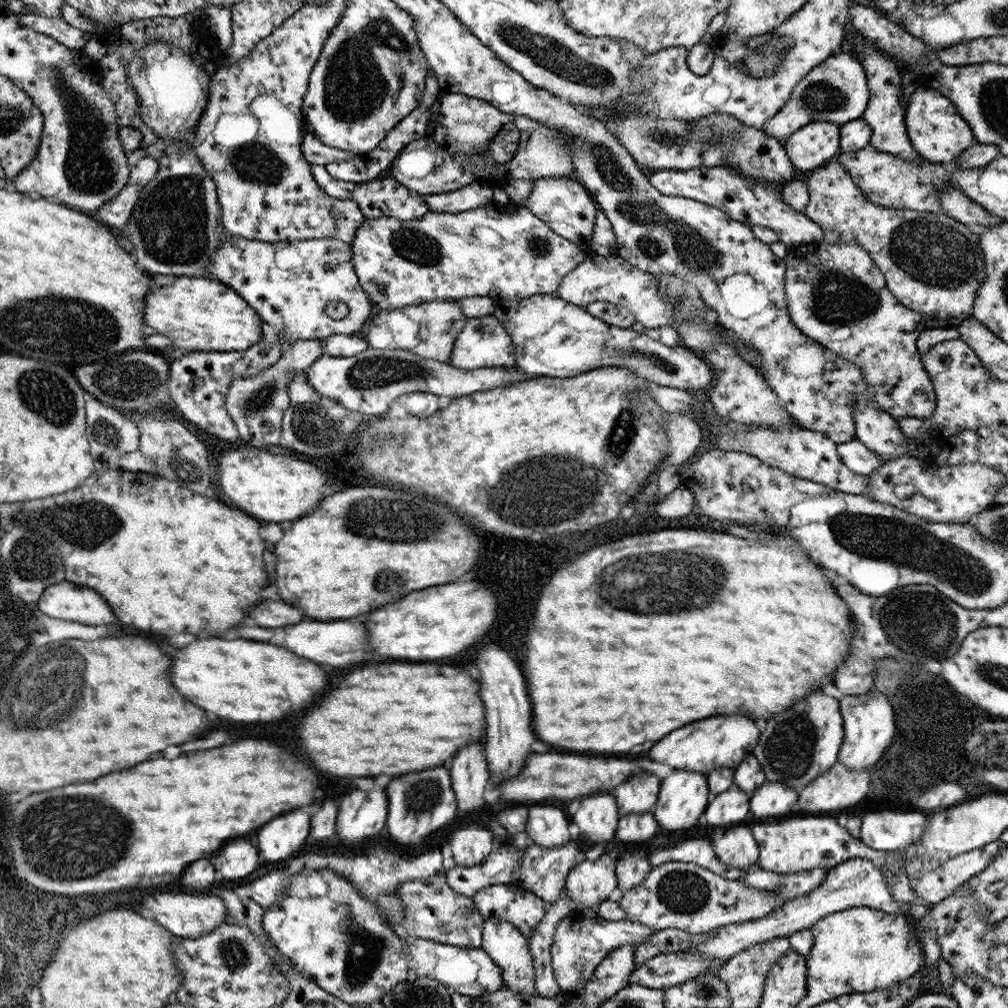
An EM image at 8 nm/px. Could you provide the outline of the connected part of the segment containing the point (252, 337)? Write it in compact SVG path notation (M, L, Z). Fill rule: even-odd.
M180 276L172 286L152 292L146 300L146 324L158 334L172 340L170 348L185 348L191 352L245 351L261 340L262 323L257 309L228 285L208 278Z

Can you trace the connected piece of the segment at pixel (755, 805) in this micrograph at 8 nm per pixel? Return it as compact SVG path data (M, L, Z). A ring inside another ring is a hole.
M765 783L749 798L750 820L770 820L790 816L797 812L798 790L781 783Z

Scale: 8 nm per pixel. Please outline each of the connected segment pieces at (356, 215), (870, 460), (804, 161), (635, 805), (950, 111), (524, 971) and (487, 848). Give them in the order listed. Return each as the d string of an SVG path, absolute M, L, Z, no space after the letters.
M336 198L332 207L333 216L337 218L338 228L334 231L334 236L330 236L330 238L351 244L354 242L356 232L360 230L362 222L366 222L366 216L362 214L359 204L352 199Z
M858 439L837 443L837 451L842 462L859 475L868 477L883 465L883 460Z
M822 120L799 128L783 143L798 170L814 171L840 154L839 142L839 125Z
M643 770L634 773L634 777L628 778L619 784L613 795L619 806L619 814L629 814L629 812L648 812L657 803L657 798L661 789L661 780L650 770Z
M932 85L910 94L906 104L904 124L915 151L925 160L951 165L966 150L976 143L969 124L957 111L955 104Z
M485 919L482 950L502 969L504 989L520 995L536 996L533 958L529 951L529 939L505 920Z
M464 826L458 832L454 832L452 836L452 856L458 866L474 866L480 864L483 860L492 853L494 839L490 830L480 830L478 826Z

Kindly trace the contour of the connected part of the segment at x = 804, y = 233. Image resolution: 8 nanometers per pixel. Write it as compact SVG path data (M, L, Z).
M728 166L702 167L687 171L663 170L648 173L649 183L666 196L681 196L682 198L697 200L719 208L732 220L741 221L742 224L764 226L770 228L778 235L778 241L788 249L794 246L820 242L824 238L822 228L810 220L803 211L790 208L781 199L781 190L784 185L776 182L767 182L751 176L745 176Z

